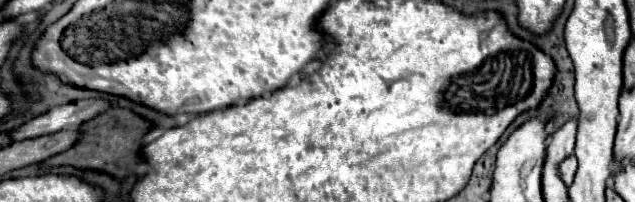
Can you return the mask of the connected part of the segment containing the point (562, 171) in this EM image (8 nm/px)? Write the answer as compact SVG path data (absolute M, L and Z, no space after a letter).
M569 156L565 158L561 164L559 164L559 176L565 184L571 184L573 182L573 176L575 176L575 170L577 170L577 158L575 156Z

